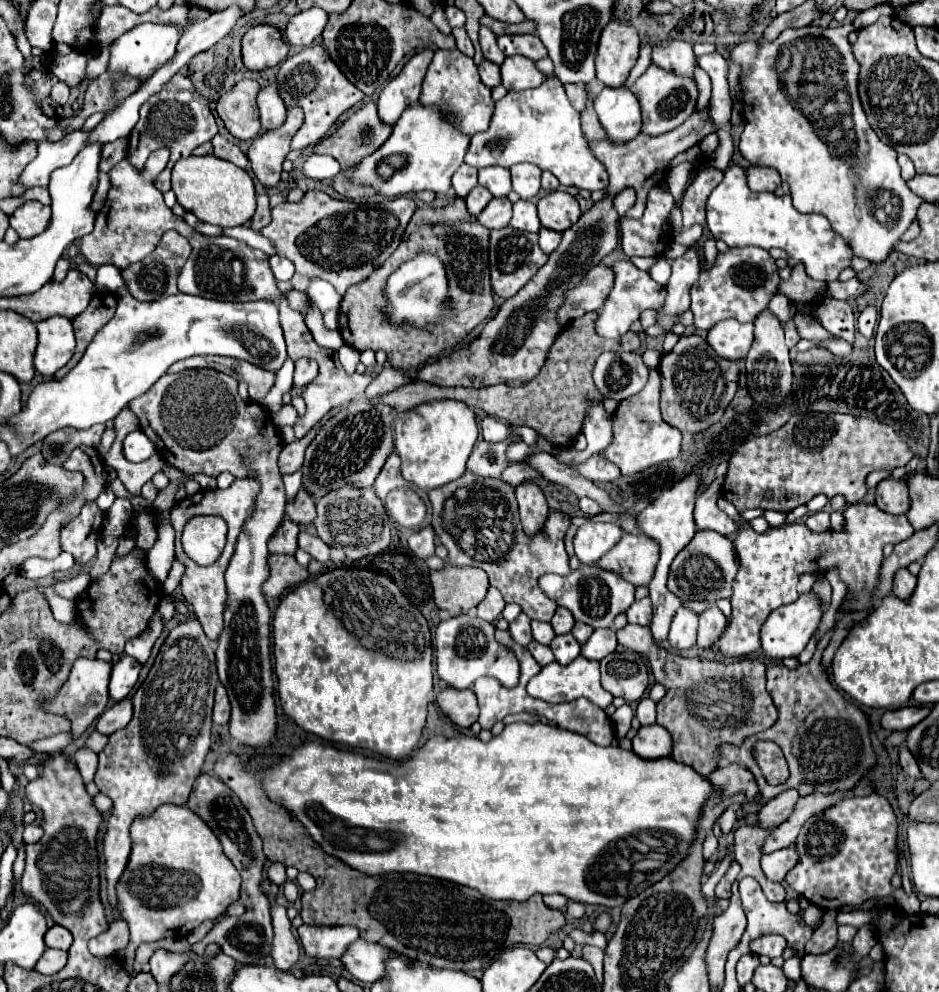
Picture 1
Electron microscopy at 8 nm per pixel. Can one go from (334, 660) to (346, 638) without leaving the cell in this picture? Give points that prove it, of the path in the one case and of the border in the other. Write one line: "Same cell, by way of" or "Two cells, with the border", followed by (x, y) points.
Same cell, by way of (334, 650)

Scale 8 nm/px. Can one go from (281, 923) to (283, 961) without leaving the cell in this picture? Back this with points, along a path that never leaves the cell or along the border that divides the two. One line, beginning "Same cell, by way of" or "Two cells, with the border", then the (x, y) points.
Same cell, by way of (286, 943)

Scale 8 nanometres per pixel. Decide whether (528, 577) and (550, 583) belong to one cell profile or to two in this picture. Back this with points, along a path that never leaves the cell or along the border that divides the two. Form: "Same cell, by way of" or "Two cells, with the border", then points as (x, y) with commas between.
Two cells, with the border (555, 602), (548, 598), (546, 593), (542, 592), (542, 589), (539, 589), (538, 580), (547, 573), (568, 575)

